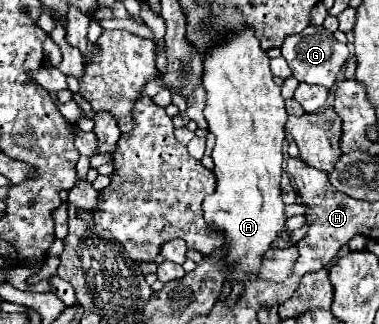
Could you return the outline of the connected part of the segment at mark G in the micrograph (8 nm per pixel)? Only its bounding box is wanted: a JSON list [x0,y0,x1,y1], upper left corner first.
[281,26,349,88]

